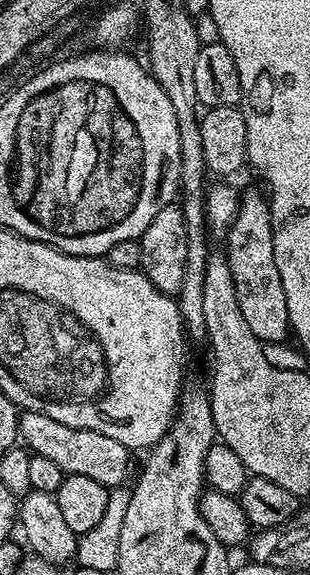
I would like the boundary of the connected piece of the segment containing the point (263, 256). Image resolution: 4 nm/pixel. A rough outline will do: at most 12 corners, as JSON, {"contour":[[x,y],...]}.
{"contour":[[244,192],[225,238],[237,303],[261,342],[291,333],[271,206]]}

